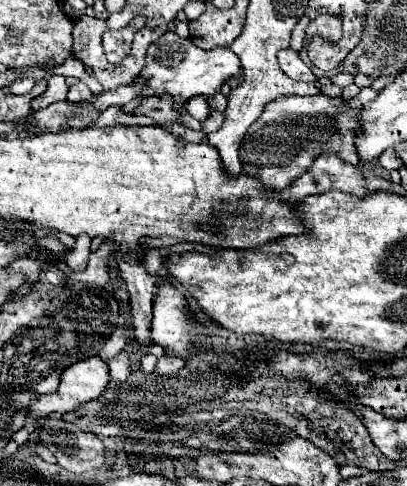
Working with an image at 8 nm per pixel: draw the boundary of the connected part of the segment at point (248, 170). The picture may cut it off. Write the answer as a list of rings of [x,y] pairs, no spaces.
[[[324,94],[280,96],[268,102],[260,118],[246,130],[240,144],[240,162],[244,174],[258,178],[268,188],[282,190],[290,186],[294,178],[304,174],[310,162],[314,162],[314,158],[324,150],[330,150],[344,162],[358,166],[352,140],[358,130],[360,110],[348,110],[342,102],[342,98],[328,98]]]

